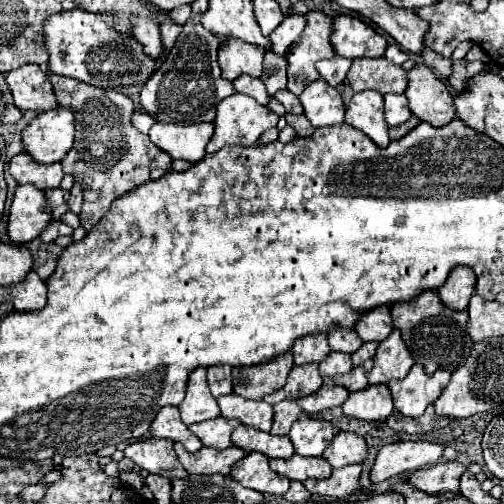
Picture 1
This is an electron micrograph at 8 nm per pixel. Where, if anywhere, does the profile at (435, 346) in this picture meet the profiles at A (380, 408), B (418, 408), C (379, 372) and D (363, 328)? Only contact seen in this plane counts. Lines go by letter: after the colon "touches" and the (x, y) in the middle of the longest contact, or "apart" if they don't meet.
A: apart
B: touches (431, 372)
C: touches (405, 343)
D: touches (391, 316)

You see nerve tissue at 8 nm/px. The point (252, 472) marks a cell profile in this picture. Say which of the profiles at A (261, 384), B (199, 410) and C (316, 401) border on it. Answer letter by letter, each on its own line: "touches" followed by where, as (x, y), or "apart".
A: apart
B: apart
C: apart

